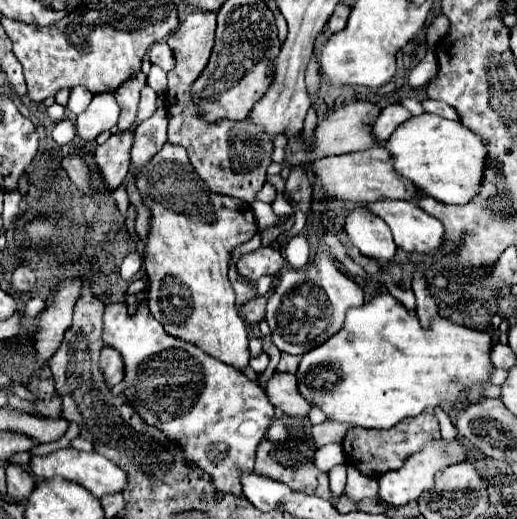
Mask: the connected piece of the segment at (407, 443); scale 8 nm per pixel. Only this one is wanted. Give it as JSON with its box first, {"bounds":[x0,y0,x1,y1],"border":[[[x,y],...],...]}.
{"bounds":[343,410,441,478],"border":[[[425,410],[419,418],[409,418],[407,422],[401,422],[399,426],[393,426],[389,430],[369,430],[369,428],[355,426],[347,432],[347,436],[343,440],[345,460],[349,464],[357,466],[365,476],[379,478],[391,470],[399,470],[411,454],[419,452],[427,442],[437,440],[439,436],[441,436],[439,422],[437,422],[433,410]]]}

